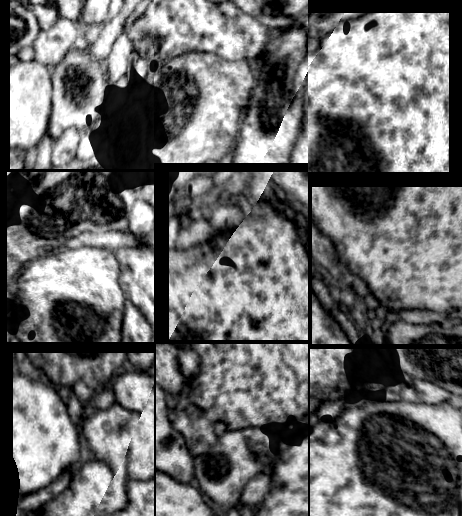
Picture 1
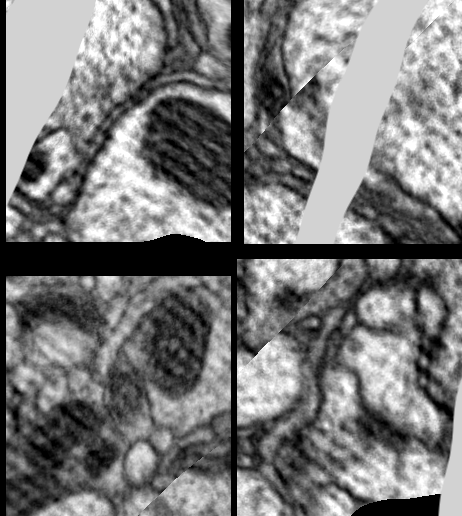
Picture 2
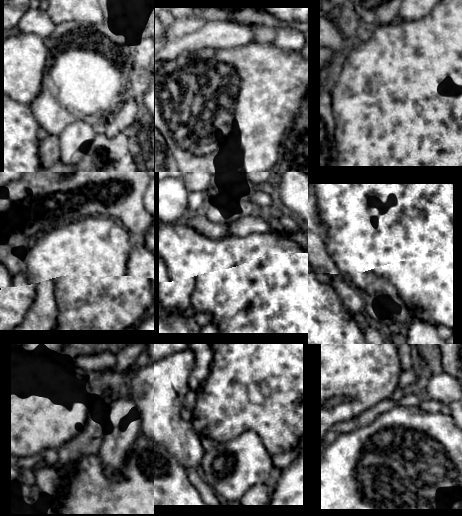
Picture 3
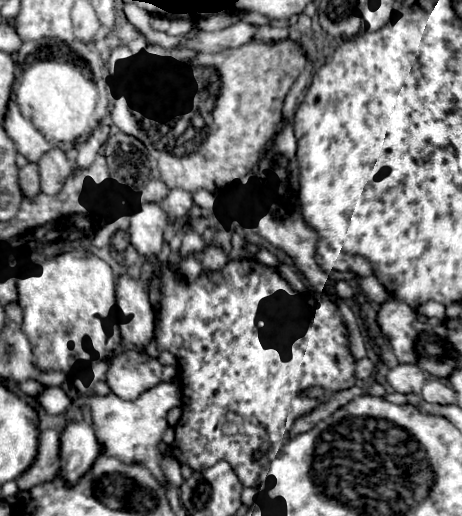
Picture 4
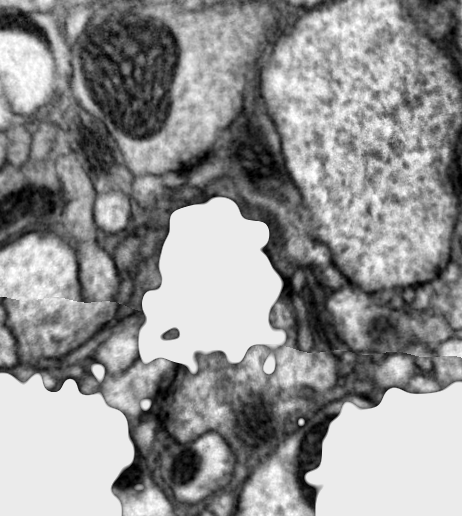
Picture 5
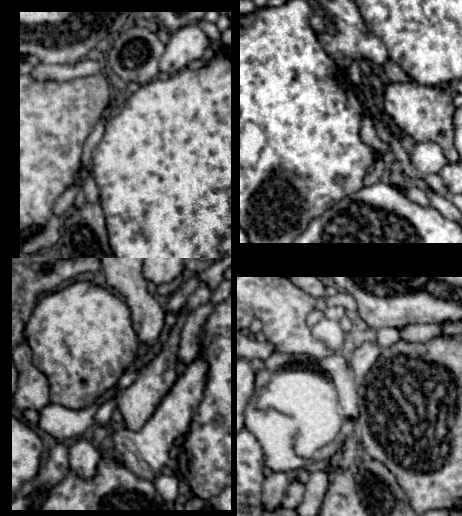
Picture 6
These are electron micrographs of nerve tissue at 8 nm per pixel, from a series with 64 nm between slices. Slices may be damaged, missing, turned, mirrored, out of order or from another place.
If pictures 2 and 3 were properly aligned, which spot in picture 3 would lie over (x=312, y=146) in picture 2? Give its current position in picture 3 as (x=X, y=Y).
(x=307, y=201)

